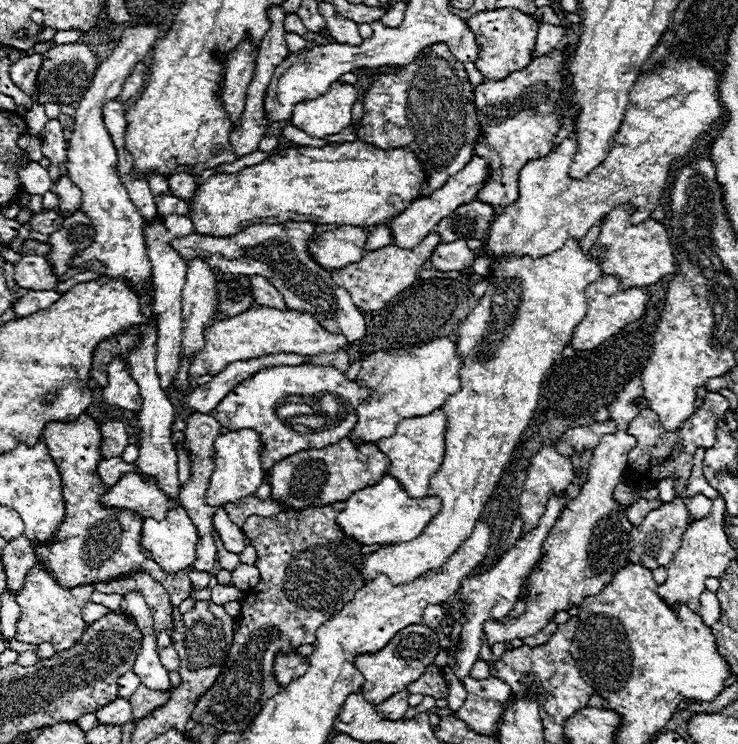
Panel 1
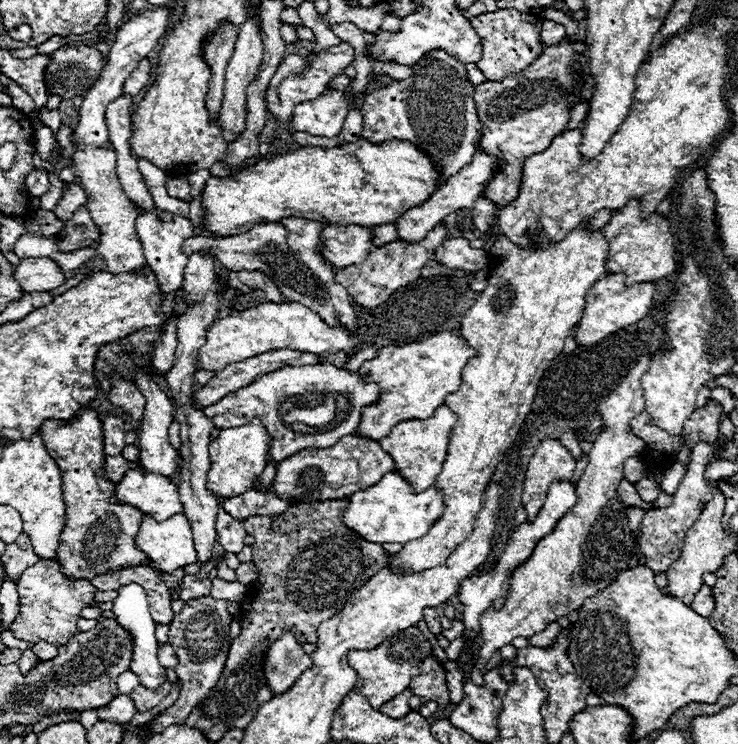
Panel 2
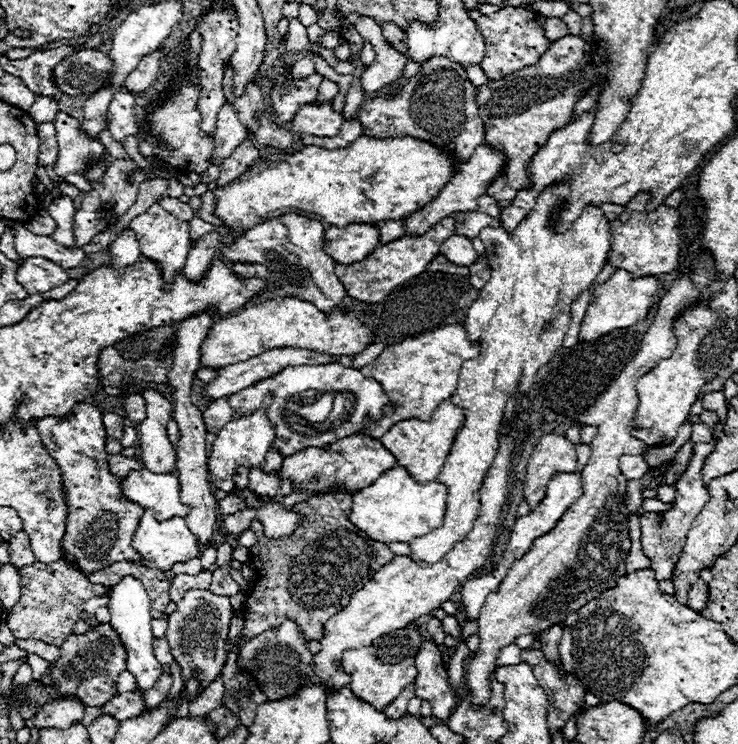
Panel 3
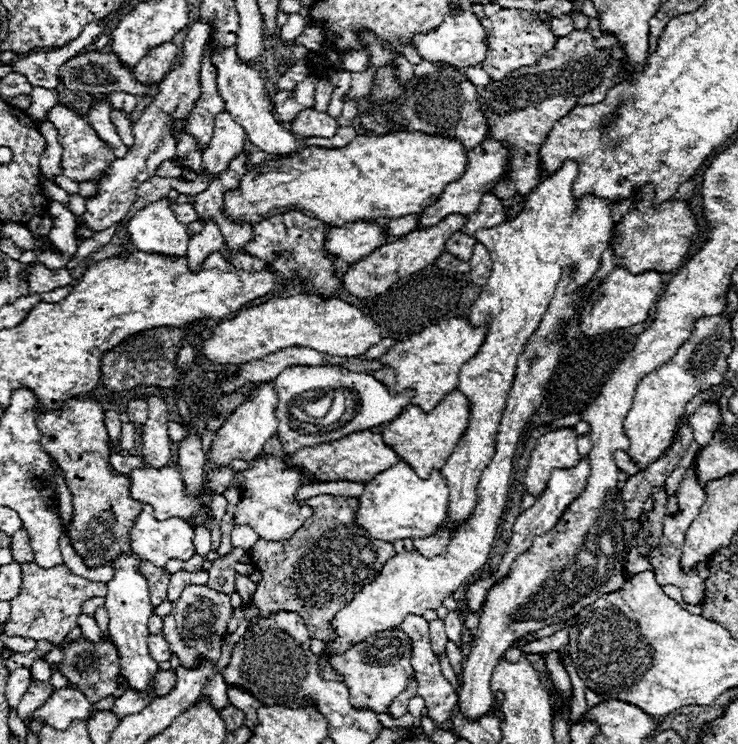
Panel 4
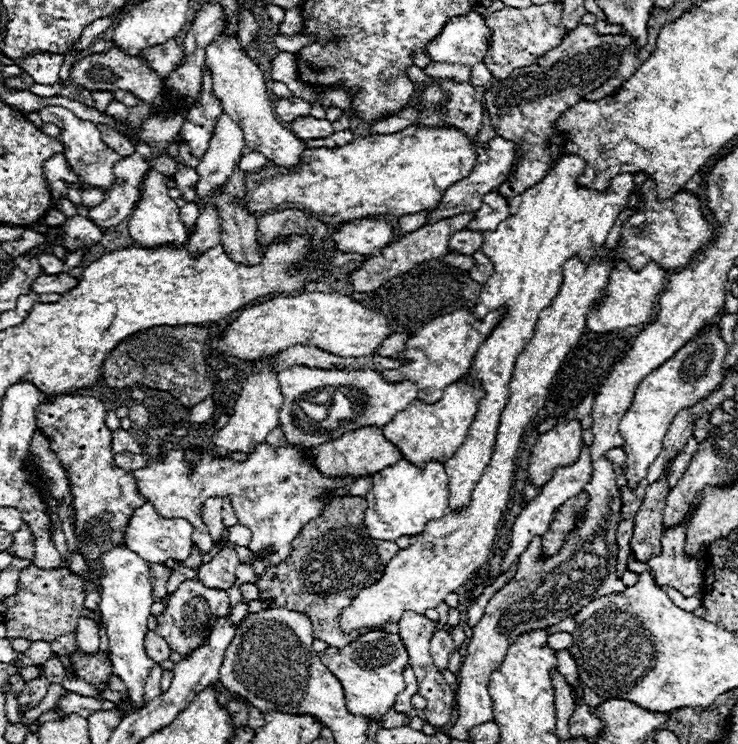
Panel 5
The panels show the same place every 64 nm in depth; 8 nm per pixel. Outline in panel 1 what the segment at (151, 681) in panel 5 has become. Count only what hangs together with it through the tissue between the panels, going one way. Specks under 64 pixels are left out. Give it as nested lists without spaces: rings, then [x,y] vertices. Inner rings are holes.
[[[116,698],[112,704],[106,704],[104,708],[98,708],[96,718],[100,724],[116,724],[122,726],[132,720],[132,706],[124,698]]]

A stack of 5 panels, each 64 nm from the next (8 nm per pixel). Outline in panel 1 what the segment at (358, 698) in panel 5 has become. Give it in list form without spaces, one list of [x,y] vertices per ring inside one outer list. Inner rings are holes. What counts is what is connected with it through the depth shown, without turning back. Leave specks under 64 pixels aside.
[[[414,624],[412,628],[402,628],[380,652],[354,656],[354,664],[364,676],[362,696],[370,704],[376,706],[376,704],[384,702],[386,698],[406,690],[406,686],[410,682],[414,682],[416,678],[420,678],[424,674],[426,666],[434,662],[438,650],[440,650],[440,644],[438,644],[436,630],[430,630],[428,626],[422,626],[422,624]]]

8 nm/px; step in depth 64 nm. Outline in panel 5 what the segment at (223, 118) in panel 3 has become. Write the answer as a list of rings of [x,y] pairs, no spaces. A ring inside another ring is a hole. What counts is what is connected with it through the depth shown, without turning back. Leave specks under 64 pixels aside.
[[[222,114],[214,128],[210,146],[196,168],[198,198],[208,198],[214,190],[226,184],[228,176],[232,176],[236,168],[236,162],[242,158],[242,148],[244,148],[242,128],[228,114]]]

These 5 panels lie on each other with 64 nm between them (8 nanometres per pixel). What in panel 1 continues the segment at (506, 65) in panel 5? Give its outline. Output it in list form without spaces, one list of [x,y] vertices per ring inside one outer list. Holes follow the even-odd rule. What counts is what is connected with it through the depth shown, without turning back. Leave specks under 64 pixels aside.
[[[500,8],[500,10],[478,12],[472,18],[468,18],[466,22],[468,22],[470,30],[476,34],[476,40],[480,46],[480,56],[474,64],[486,80],[506,78],[508,74],[518,72],[530,64],[532,52],[536,46],[538,26],[540,26],[540,22],[534,20],[532,16],[522,14],[520,10],[514,10],[514,8]]]

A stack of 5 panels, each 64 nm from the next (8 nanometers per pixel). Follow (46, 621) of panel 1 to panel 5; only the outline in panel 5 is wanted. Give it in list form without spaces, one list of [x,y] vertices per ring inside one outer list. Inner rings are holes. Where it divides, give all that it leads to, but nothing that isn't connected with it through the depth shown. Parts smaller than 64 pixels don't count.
[[[28,566],[20,574],[18,590],[14,596],[8,596],[4,604],[8,606],[4,614],[4,626],[8,638],[26,638],[30,642],[54,642],[56,638],[74,632],[78,618],[86,616],[94,622],[100,622],[100,616],[88,608],[84,608],[84,590],[82,582],[70,574],[66,568],[36,568]]]

